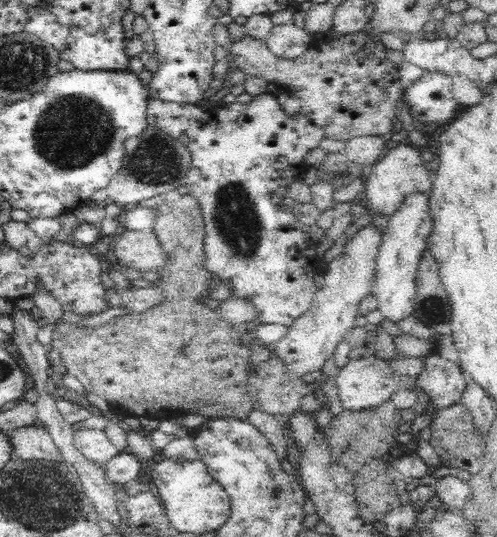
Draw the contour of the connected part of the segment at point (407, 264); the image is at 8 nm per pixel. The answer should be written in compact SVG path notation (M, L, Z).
M412 193L404 197L404 200L396 214L389 217L387 226L382 229L383 240L379 245L371 291L378 302L377 309L392 323L398 323L414 313L416 271L422 254L427 250L427 239L433 229L433 219L429 213L429 194Z

